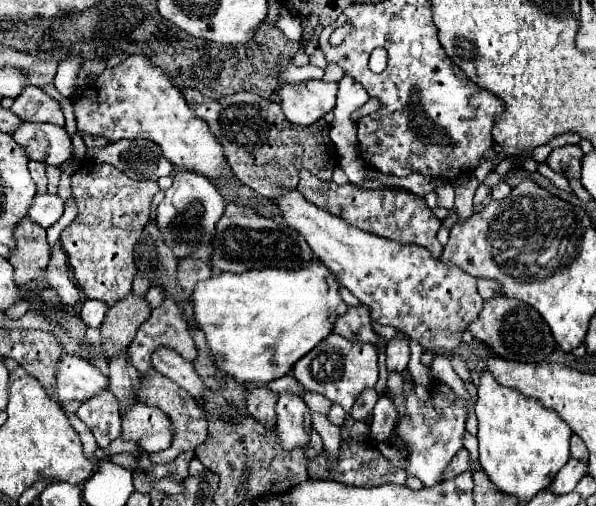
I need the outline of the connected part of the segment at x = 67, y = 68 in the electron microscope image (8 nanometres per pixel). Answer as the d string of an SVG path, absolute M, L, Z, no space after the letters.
M70 56L66 62L62 62L58 66L58 74L54 78L54 86L58 88L60 96L64 100L70 100L74 94L74 82L76 82L76 74L80 70L82 62L76 62L76 56Z

